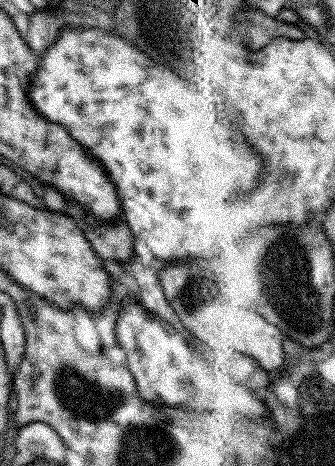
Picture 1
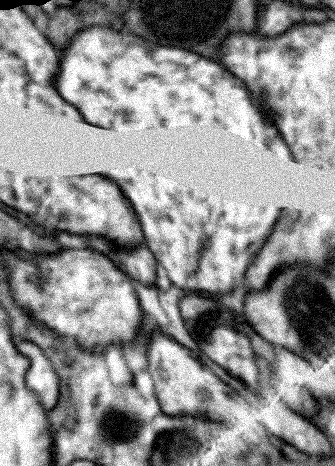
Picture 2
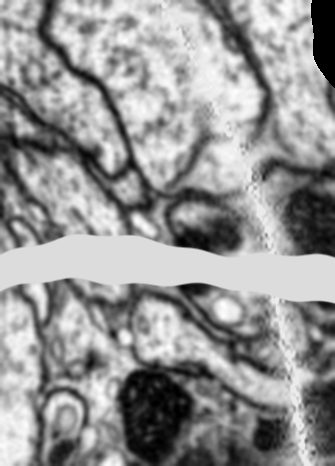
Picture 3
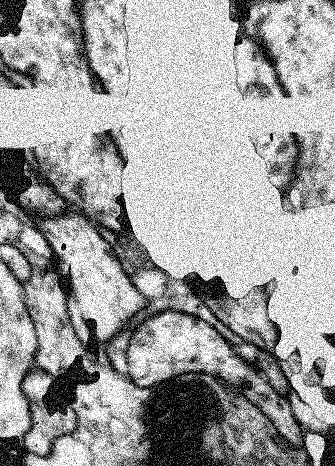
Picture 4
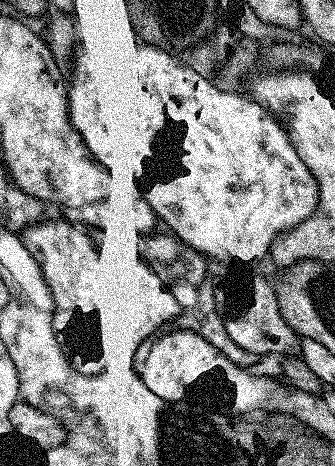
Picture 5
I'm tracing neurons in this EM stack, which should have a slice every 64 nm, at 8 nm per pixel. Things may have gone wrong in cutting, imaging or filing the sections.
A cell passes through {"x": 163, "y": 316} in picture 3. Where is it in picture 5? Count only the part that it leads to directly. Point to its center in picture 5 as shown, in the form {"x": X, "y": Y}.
{"x": 177, "y": 367}

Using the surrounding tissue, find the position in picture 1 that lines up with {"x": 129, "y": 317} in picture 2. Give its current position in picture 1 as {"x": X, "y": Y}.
{"x": 105, "y": 301}

